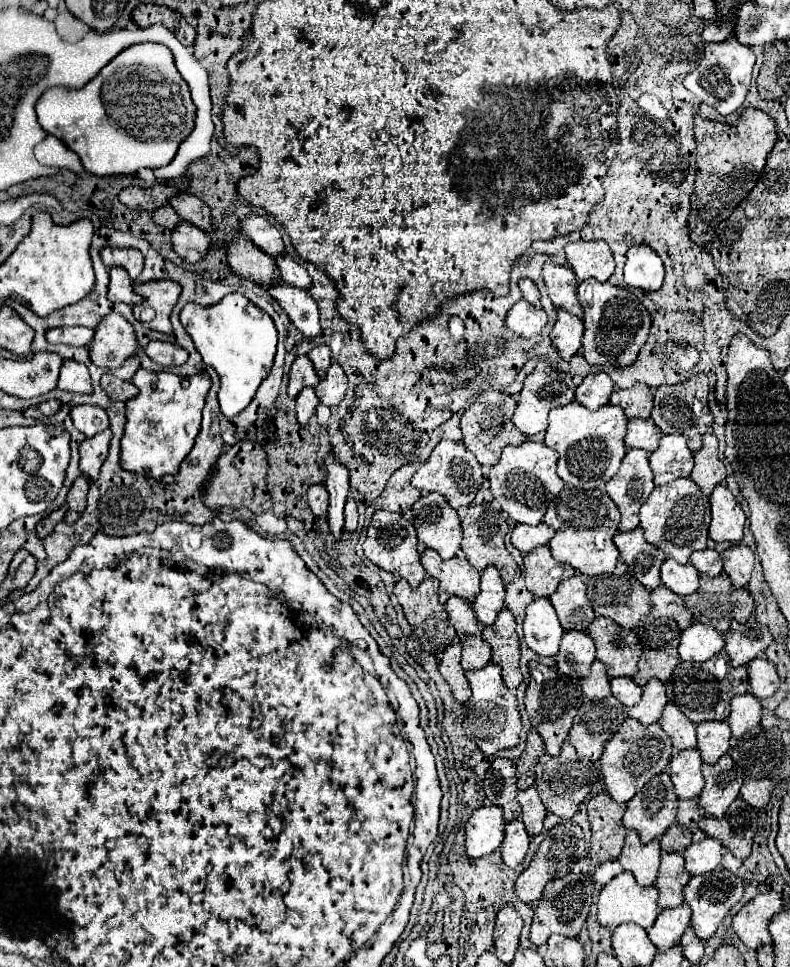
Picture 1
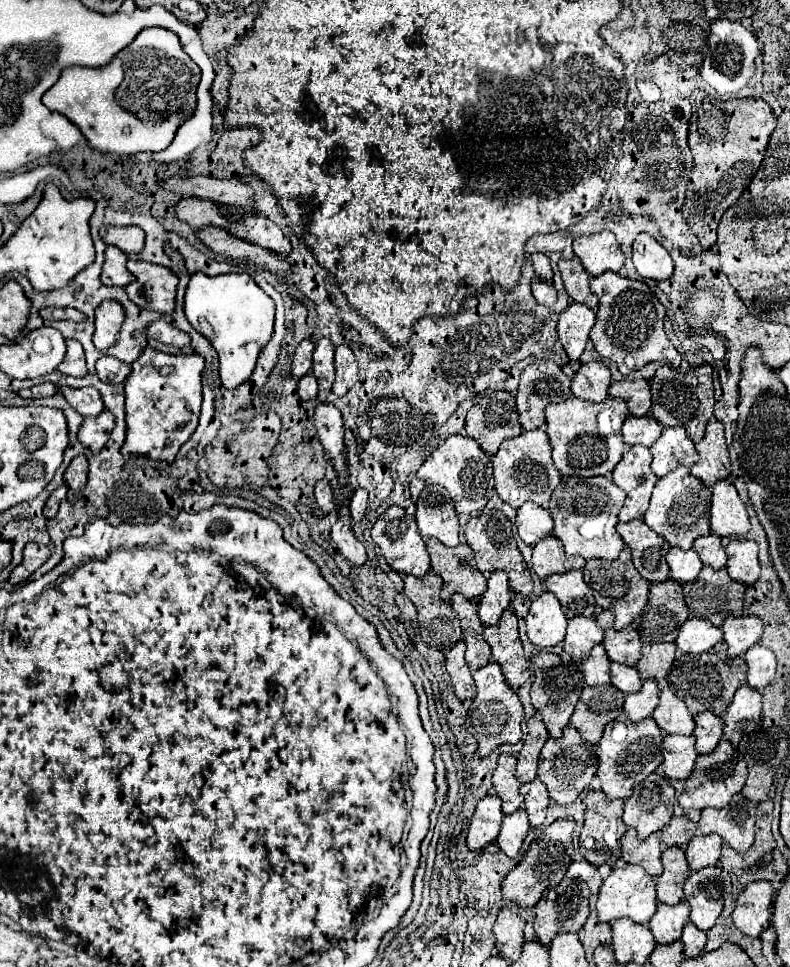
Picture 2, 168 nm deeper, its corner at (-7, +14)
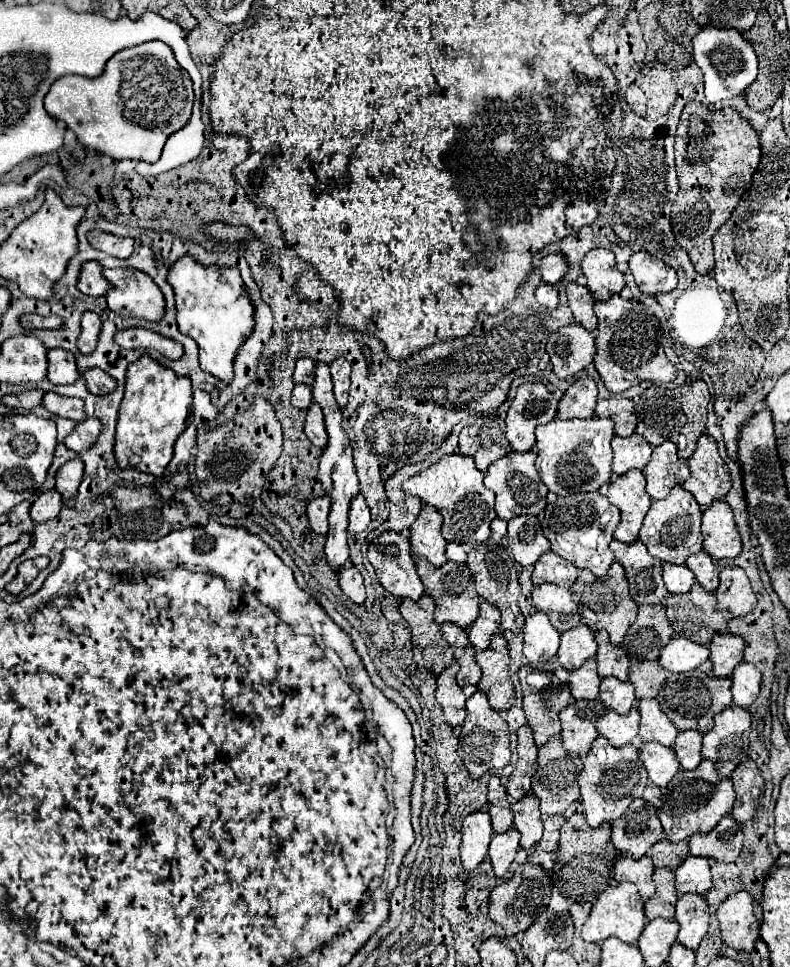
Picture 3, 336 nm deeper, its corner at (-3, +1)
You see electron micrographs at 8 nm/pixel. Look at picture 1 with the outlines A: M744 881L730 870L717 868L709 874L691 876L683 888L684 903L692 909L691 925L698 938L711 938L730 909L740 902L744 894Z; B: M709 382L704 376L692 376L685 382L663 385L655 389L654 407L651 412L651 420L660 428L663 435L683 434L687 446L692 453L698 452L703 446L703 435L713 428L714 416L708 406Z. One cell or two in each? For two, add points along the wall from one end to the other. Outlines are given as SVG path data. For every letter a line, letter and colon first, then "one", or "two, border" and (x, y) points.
A: one
B: one

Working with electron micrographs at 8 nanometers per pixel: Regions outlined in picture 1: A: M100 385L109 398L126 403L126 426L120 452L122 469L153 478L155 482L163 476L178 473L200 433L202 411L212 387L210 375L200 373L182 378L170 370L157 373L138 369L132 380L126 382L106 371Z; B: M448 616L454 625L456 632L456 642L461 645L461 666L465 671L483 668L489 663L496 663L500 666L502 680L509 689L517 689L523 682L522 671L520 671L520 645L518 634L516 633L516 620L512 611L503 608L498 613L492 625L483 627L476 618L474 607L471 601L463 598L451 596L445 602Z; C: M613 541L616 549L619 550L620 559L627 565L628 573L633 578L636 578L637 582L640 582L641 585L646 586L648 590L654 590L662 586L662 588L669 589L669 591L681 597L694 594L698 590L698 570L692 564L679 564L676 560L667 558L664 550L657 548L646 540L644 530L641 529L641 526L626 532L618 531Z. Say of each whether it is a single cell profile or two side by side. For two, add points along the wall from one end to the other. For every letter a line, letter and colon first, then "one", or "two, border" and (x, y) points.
A: two, border (131, 381), (137, 388), (138, 393), (125, 402)
B: two, border (483, 627), (481, 637), (490, 648), (491, 662)
C: two, border (666, 557), (660, 566), (661, 585)

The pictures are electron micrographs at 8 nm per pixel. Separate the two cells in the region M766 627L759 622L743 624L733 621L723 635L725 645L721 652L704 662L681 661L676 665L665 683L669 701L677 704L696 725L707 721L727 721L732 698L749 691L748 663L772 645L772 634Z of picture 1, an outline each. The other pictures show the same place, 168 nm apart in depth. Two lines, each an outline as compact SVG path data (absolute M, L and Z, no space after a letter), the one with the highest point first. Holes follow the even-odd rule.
M733 621L730 624L728 632L723 635L723 650L728 653L730 666L747 666L754 658L764 654L764 650L772 645L772 634L766 627L759 622L743 624Z
M722 649L704 662L681 661L665 685L669 701L677 704L696 725L707 721L727 721L732 698L749 691L748 667L730 666L728 653Z

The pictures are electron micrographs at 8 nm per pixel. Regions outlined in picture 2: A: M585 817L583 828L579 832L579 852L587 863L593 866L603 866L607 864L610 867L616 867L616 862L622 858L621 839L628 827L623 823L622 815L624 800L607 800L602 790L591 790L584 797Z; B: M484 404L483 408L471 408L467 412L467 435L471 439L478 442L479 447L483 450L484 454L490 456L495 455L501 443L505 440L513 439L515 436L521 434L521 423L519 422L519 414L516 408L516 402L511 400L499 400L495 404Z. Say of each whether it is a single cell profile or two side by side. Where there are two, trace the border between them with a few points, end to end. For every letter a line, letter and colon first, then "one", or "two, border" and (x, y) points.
A: one
B: one

